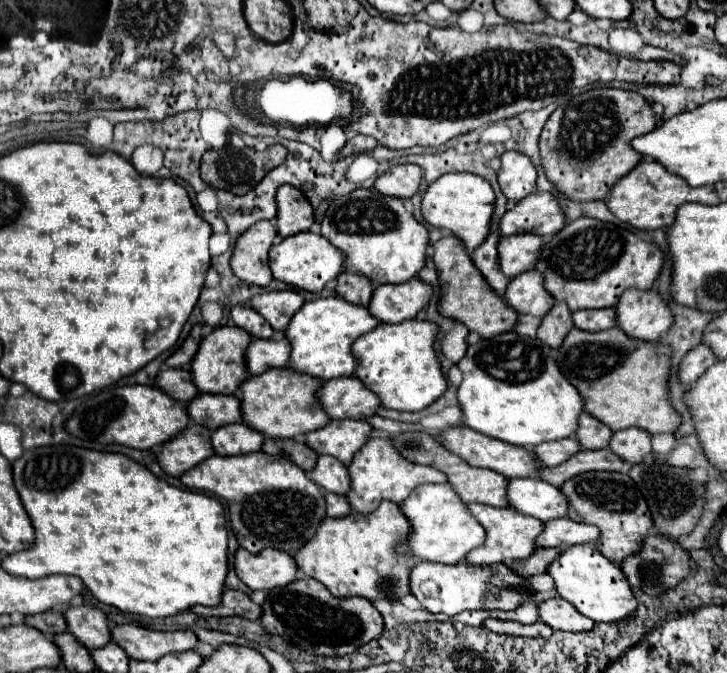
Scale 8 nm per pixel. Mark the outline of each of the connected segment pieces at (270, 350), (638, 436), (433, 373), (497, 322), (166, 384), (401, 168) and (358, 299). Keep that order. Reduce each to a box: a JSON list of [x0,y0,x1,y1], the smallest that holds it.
[[247,340,289,374],[609,428,651,462],[353,318,447,412],[433,236,517,338],[157,368,199,402],[373,164,423,198],[337,272,375,306]]

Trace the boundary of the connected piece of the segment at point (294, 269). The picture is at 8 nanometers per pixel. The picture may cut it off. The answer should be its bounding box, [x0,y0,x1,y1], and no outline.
[269,232,345,292]

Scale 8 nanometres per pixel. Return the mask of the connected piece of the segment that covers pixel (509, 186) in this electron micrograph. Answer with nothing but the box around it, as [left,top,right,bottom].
[497,150,537,202]

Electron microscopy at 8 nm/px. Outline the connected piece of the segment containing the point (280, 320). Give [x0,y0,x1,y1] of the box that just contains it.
[249,290,305,332]

